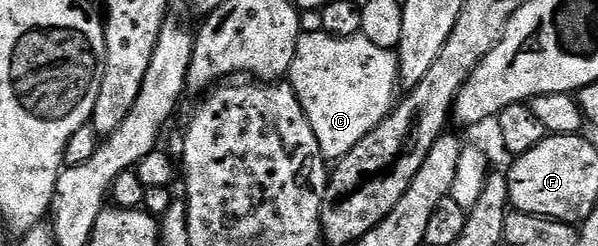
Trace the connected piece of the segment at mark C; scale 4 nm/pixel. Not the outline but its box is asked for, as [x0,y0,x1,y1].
[289,32,400,163]

